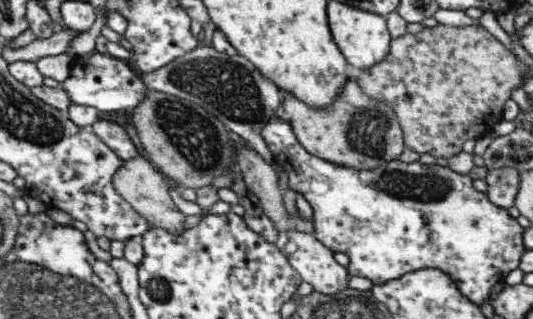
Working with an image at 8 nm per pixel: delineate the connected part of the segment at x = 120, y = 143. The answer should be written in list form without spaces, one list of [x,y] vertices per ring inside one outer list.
[[[96,120],[88,128],[122,161],[130,160],[138,155],[136,148],[120,124],[107,120]]]

